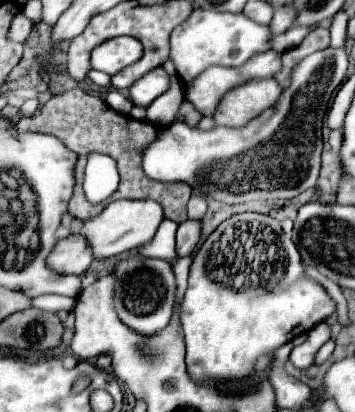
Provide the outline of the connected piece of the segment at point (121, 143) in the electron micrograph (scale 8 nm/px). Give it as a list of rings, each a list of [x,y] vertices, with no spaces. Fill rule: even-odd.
[[[81,88],[69,90],[69,92],[59,94],[59,96],[51,96],[51,100],[43,104],[39,114],[20,119],[17,127],[20,132],[51,134],[51,136],[59,138],[67,148],[71,148],[79,156],[77,164],[75,164],[75,188],[73,188],[73,196],[71,196],[71,202],[69,202],[69,214],[73,218],[87,220],[91,216],[97,216],[113,200],[121,200],[121,198],[145,200],[145,198],[149,198],[149,200],[155,200],[155,202],[159,202],[163,206],[165,218],[169,218],[169,220],[173,220],[177,224],[187,220],[187,202],[191,198],[191,186],[183,184],[183,182],[163,184],[159,180],[151,180],[149,176],[145,176],[145,172],[141,168],[141,156],[143,156],[141,148],[147,148],[147,144],[153,144],[165,128],[159,128],[159,126],[155,126],[155,124],[151,124],[147,120],[137,122],[137,120],[133,120],[133,118],[129,118],[125,114],[119,114],[113,108],[109,108],[101,98],[91,96],[91,94],[83,92]],[[93,150],[101,152],[101,154],[109,154],[111,158],[115,158],[119,174],[121,174],[121,184],[119,184],[117,194],[111,194],[101,204],[87,202],[87,198],[83,196],[83,190],[81,190],[85,154],[93,152]]]

